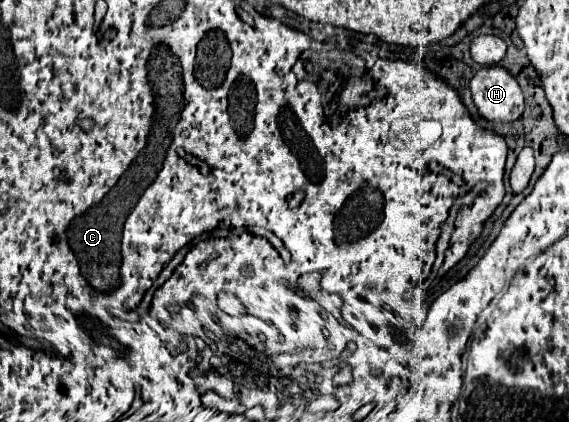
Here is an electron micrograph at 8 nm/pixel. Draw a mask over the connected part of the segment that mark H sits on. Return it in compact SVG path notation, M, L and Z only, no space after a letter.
M484 66L470 80L472 102L488 122L512 124L524 112L524 96L518 82L502 66Z

